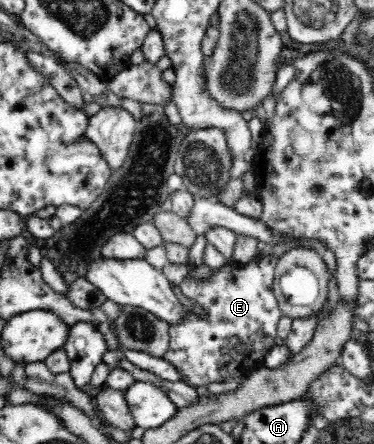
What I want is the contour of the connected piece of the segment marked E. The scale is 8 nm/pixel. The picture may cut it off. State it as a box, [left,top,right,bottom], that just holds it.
[160,253,283,388]

